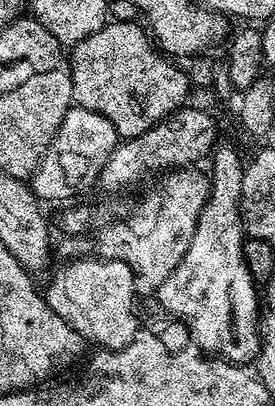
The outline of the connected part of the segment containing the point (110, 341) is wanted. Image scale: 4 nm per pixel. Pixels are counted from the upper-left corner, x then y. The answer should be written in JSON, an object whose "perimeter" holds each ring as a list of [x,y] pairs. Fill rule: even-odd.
{"perimeter":[[[87,257],[71,259],[57,264],[59,267],[50,275],[50,284],[44,287],[46,304],[56,312],[71,329],[82,336],[87,344],[95,343],[95,348],[108,351],[118,351],[127,347],[140,330],[138,311],[134,308],[136,292],[134,289],[134,274],[124,261],[119,259],[103,259],[101,257]]]}

